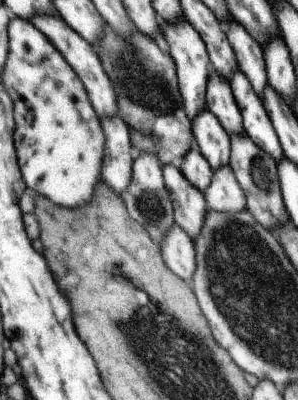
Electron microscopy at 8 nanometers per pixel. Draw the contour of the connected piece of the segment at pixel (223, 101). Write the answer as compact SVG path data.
M213 73L208 76L204 108L212 111L219 119L221 126L231 135L243 134L243 116L240 114L239 104L232 95L232 87L225 77Z

